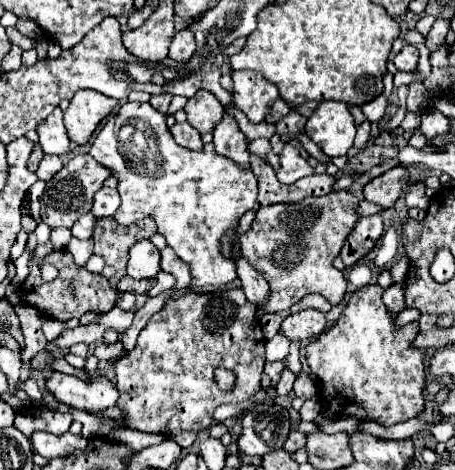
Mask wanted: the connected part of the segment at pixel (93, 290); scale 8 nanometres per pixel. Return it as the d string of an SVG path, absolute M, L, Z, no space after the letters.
M57 250L45 256L47 264L53 264L59 270L59 276L53 282L43 282L41 272L39 272L39 262L29 258L29 276L21 284L21 298L25 304L37 308L43 316L67 322L69 318L81 318L85 312L95 310L95 312L109 312L115 306L115 300L119 296L119 290L109 286L109 280L103 274L91 274L87 268L81 268L73 262L71 252L67 250Z

